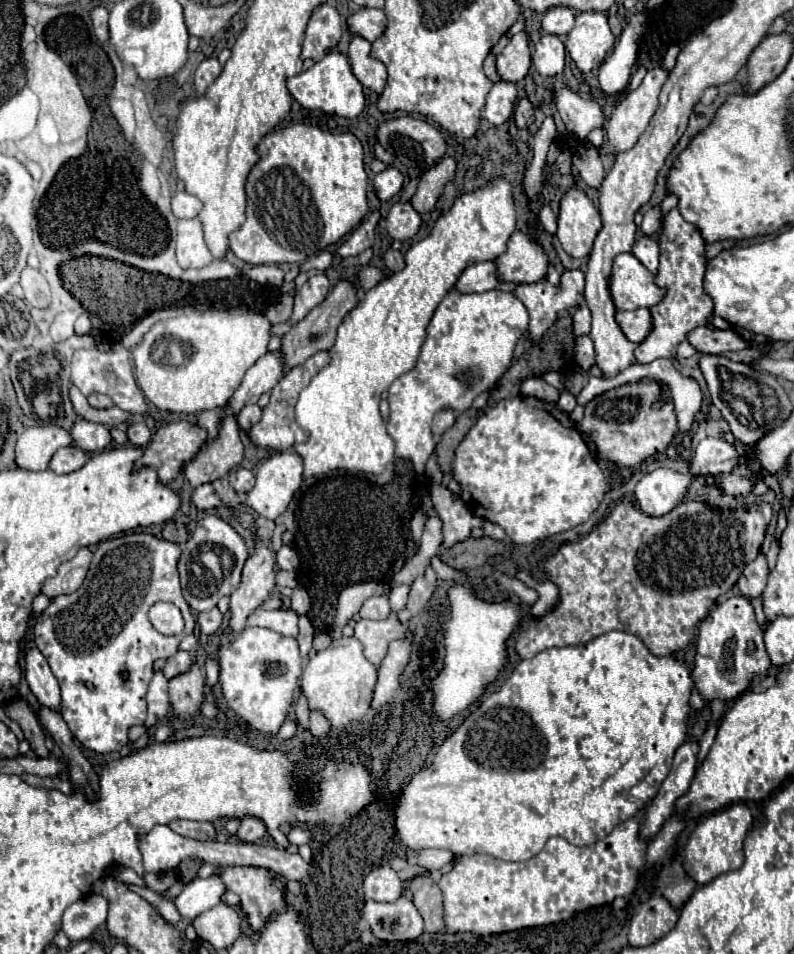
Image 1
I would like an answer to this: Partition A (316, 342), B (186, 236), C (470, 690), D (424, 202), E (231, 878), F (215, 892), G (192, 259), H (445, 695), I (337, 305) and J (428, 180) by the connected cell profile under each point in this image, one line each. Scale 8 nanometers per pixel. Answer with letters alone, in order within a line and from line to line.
A I
B G
C H
D J
E
F

